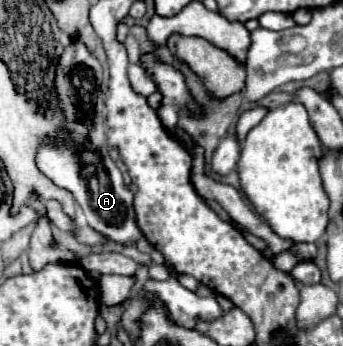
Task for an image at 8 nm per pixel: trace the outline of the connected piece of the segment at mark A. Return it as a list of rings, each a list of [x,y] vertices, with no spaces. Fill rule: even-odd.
[[[74,42],[68,48],[64,48],[64,54],[60,56],[56,68],[56,92],[64,106],[66,128],[70,130],[70,138],[60,148],[42,146],[38,152],[38,168],[52,182],[56,182],[56,186],[74,194],[78,206],[86,216],[86,222],[96,232],[100,232],[116,244],[134,246],[144,234],[138,228],[134,212],[134,194],[126,188],[118,166],[108,154],[110,148],[106,144],[104,132],[104,96],[100,84],[102,66],[86,50],[86,46]]]

